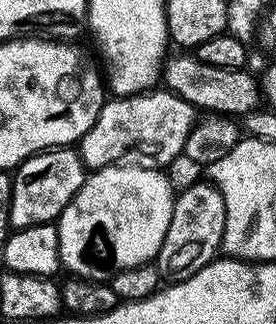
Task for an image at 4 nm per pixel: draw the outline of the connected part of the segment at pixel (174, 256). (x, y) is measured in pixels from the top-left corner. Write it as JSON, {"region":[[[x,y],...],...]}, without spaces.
{"region":[[[209,181],[191,183],[175,196],[173,217],[157,256],[159,274],[164,280],[178,281],[193,277],[220,254],[225,231],[225,203],[221,193]]]}

